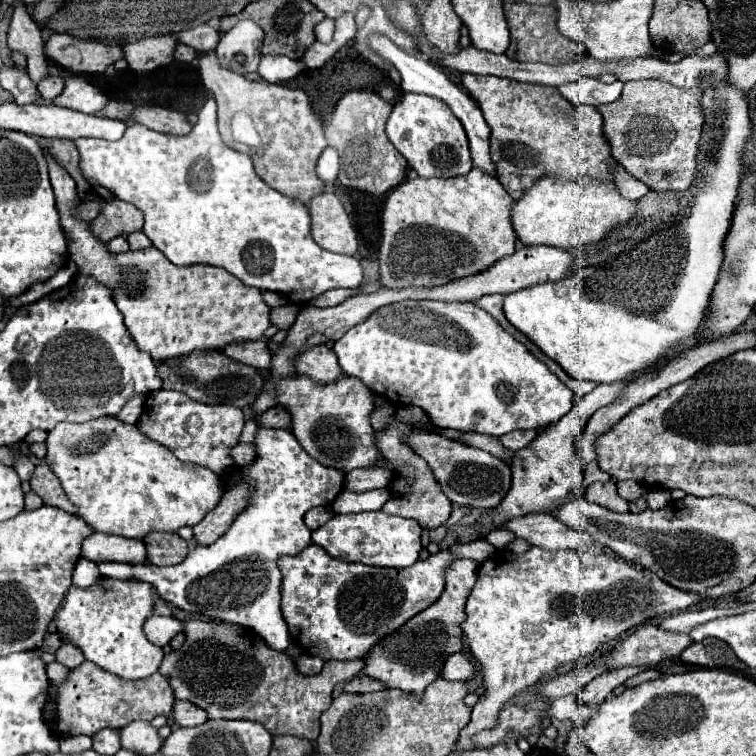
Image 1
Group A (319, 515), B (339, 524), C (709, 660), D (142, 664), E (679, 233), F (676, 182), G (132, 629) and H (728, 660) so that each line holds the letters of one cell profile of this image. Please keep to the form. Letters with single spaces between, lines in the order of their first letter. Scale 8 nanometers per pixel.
A
B
C H
D G
E
F

